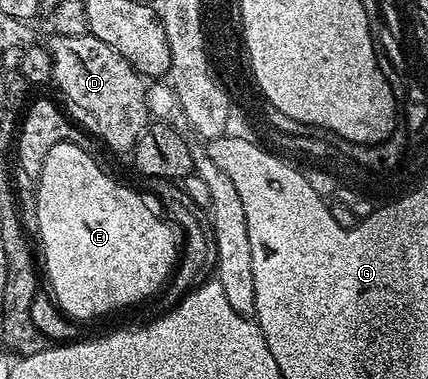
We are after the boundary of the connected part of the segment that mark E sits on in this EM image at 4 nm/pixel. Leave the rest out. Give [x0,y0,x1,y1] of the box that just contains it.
[36,142,177,322]

